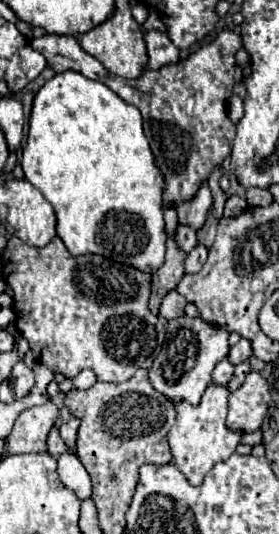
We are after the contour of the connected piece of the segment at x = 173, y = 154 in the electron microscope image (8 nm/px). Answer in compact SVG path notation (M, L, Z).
M223 30L215 40L201 46L187 60L181 60L173 66L163 66L159 70L145 70L135 80L109 74L99 60L83 52L73 36L49 34L43 38L33 38L31 46L45 56L47 66L53 72L59 74L73 70L85 78L99 80L141 112L145 136L149 138L159 168L165 174L165 206L191 200L197 188L207 182L211 170L231 154L235 124L227 116L227 100L235 86L235 54L243 48L239 34Z

